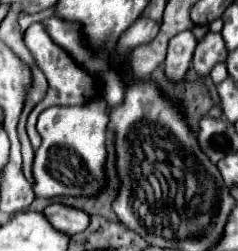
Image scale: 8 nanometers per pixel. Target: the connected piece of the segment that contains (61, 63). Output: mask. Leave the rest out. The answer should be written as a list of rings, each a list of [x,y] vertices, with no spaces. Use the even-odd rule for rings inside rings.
[[[32,23],[32,25],[26,29],[26,33],[24,33],[24,43],[26,43],[26,47],[30,49],[36,65],[42,69],[42,73],[46,75],[46,79],[48,79],[48,83],[50,83],[46,97],[32,109],[30,119],[28,119],[28,125],[26,125],[28,137],[30,137],[30,141],[32,141],[32,147],[38,149],[38,147],[40,147],[40,135],[38,135],[38,131],[36,131],[36,121],[38,121],[38,115],[40,115],[44,109],[48,109],[48,107],[52,107],[52,105],[82,105],[82,103],[90,101],[96,93],[94,93],[92,77],[90,77],[84,69],[80,69],[80,67],[66,55],[66,51],[62,51],[62,49],[48,37],[48,33],[44,31],[44,27],[42,27],[40,23]]]

